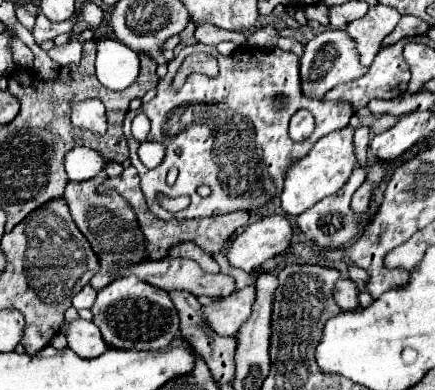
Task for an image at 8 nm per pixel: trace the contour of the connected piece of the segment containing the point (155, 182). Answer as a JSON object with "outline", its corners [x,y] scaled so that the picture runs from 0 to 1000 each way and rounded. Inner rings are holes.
{"outline":[[[448,113],[448,118],[421,123],[389,159],[384,195],[370,200],[361,215],[361,246],[347,262],[329,267],[320,282],[297,282],[283,318],[287,349],[297,359],[297,385],[301,385],[301,421],[320,436],[324,477],[329,477],[343,538],[361,559],[375,559],[375,564],[467,559],[467,554],[526,549],[545,538],[577,544],[586,533],[600,533],[623,508],[646,497],[655,436],[660,426],[674,421],[674,410],[697,405],[733,354],[752,349],[756,338],[784,333],[802,318],[807,272],[793,272],[793,262],[715,256],[692,241],[683,164],[687,164],[687,144],[669,133],[637,123],[623,138],[614,138],[572,113],[545,118],[540,133],[526,144],[508,144],[494,128],[494,118]],[[444,133],[490,138],[503,159],[503,190],[494,200],[480,200],[467,190],[439,190],[430,210],[421,215],[421,226],[402,231],[393,221],[398,195],[407,174],[416,169],[421,149]],[[641,246],[655,251],[651,272],[632,272],[632,256]],[[692,277],[720,292],[724,333],[706,359],[674,364],[664,354],[660,328],[664,328],[669,297]],[[320,287],[333,292],[347,313],[338,359],[370,364],[384,379],[375,421],[356,436],[338,436],[315,400],[315,379],[324,364],[306,354],[301,313]],[[407,379],[421,385],[416,400],[402,395]],[[393,426],[411,431],[411,456],[398,477],[389,477],[379,462]],[[462,472],[480,472],[490,492],[480,508],[462,508],[453,497],[453,477]],[[366,497],[384,508],[434,503],[439,523],[416,544],[389,544],[370,528]]]}

